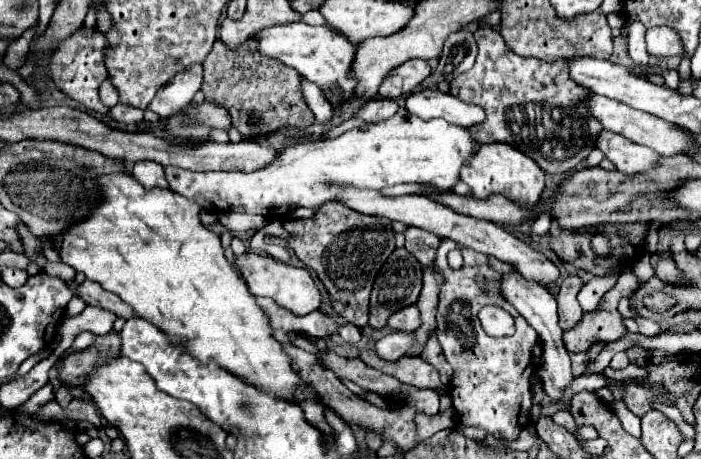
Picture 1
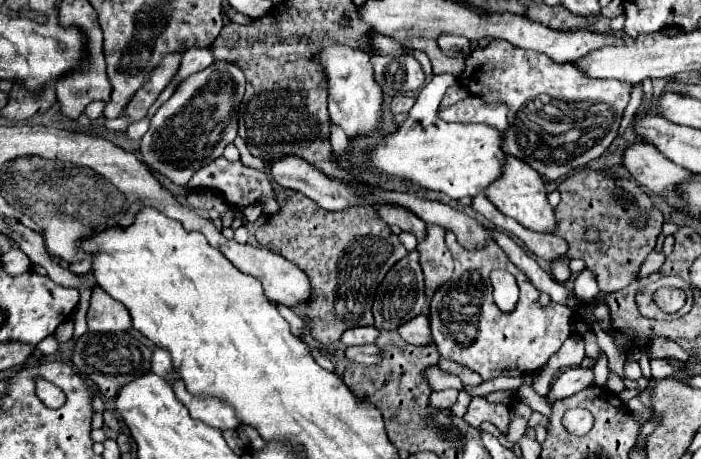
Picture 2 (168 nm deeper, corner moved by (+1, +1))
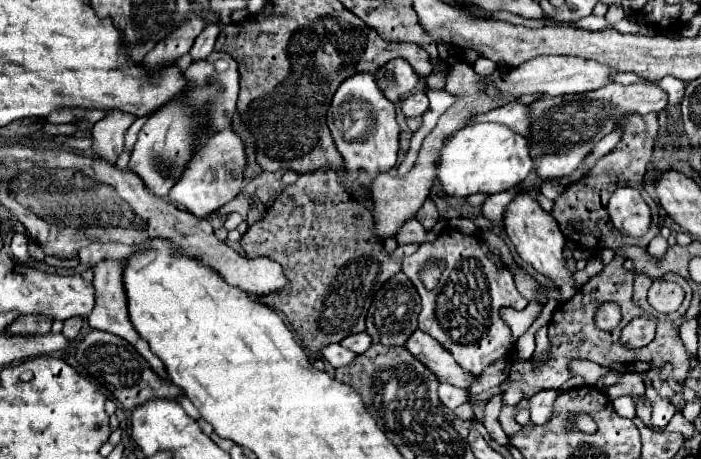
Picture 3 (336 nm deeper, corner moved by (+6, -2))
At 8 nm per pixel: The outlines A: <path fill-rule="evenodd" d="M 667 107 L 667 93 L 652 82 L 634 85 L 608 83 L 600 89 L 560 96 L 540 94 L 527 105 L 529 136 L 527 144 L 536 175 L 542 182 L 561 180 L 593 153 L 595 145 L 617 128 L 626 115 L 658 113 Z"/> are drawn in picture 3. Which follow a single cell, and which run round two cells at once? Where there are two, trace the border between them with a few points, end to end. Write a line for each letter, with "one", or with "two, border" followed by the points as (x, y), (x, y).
A: one

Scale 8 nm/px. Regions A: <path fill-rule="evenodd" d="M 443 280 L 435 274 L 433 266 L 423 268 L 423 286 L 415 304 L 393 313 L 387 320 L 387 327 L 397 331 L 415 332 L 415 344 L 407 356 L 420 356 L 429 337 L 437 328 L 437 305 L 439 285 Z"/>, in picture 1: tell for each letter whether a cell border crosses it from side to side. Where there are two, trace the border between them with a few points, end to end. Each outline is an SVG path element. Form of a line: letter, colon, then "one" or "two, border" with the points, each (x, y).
A: two, border (415, 303), (420, 314), (421, 323), (414, 331)

